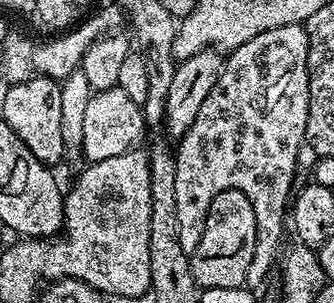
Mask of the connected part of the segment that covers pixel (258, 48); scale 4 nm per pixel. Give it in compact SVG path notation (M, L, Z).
M302 23L269 29L232 50L226 56L223 69L217 77L217 85L209 89L209 97L205 97L201 109L197 109L193 125L177 143L177 226L180 227L181 249L189 253L197 249L197 241L201 241L201 233L205 229L209 201L213 201L213 197L217 197L217 193L225 189L241 189L247 194L249 201L253 201L253 213L257 213L257 249L253 257L253 279L259 283L266 281L271 265L274 261L276 264L280 254L279 242L283 239L283 226L286 228L289 223L289 204L296 186L295 167L300 166L299 150L307 139L308 57L309 37L307 28Z

